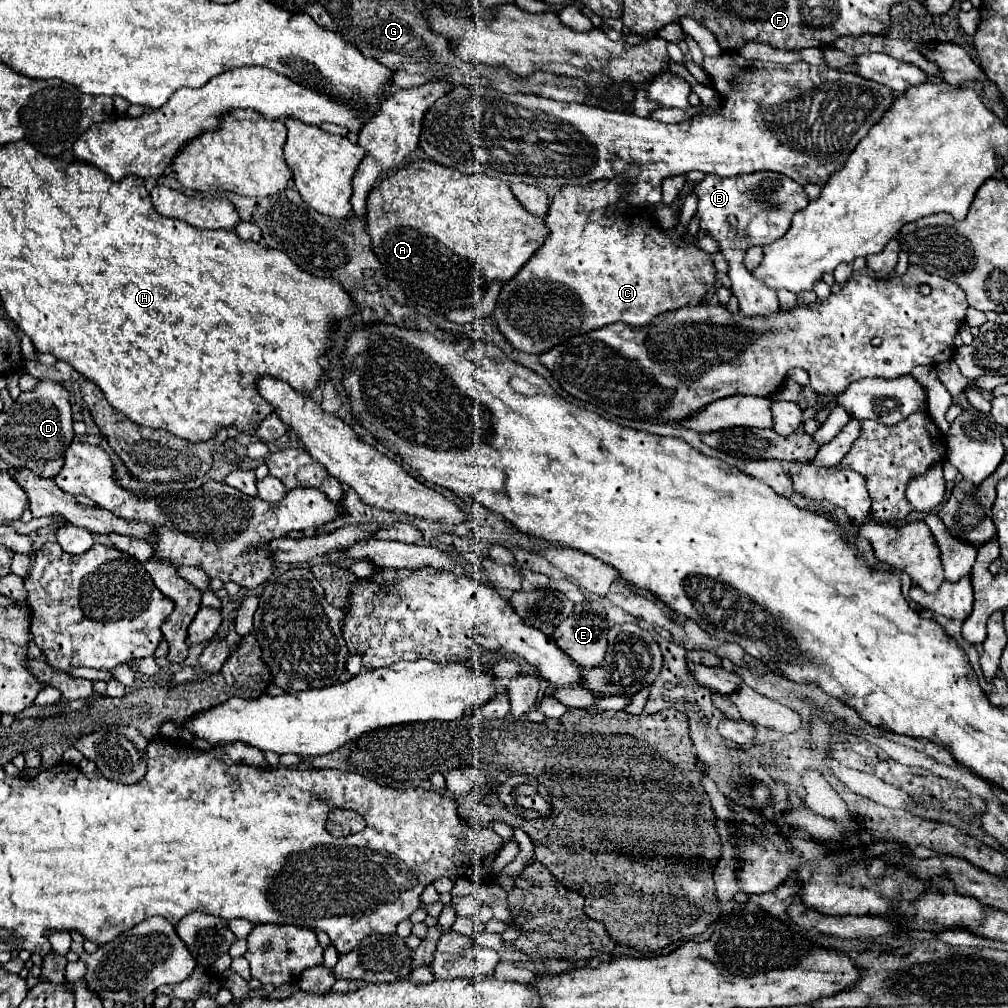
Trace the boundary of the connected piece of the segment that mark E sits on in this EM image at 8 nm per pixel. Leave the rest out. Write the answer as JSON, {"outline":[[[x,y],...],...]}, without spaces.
{"outline":[[[584,596],[584,600],[576,602],[574,614],[570,618],[566,618],[564,622],[560,622],[560,626],[556,626],[552,638],[556,640],[556,644],[580,666],[580,668],[592,668],[592,666],[600,666],[600,662],[604,662],[604,654],[606,654],[606,632],[608,632],[608,622],[602,616],[602,612],[596,612],[596,602],[586,602],[588,598]]]}

